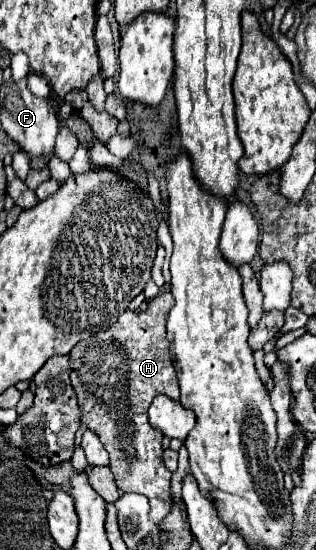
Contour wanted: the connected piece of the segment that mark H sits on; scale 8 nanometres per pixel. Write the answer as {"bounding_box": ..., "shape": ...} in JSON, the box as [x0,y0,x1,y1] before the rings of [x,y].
{"bounding_box":[70,292,180,524],"shape":[[[160,292],[156,298],[148,302],[146,312],[126,310],[122,316],[118,316],[116,324],[112,324],[104,332],[98,332],[78,342],[70,352],[70,380],[80,404],[82,424],[86,424],[88,430],[92,430],[108,450],[110,454],[108,468],[114,474],[114,482],[118,490],[138,492],[150,500],[150,520],[154,524],[160,524],[166,518],[166,514],[172,510],[172,498],[170,498],[172,474],[162,464],[162,446],[160,446],[162,434],[154,430],[148,420],[148,408],[154,396],[164,394],[173,400],[180,399],[178,378],[166,340],[166,316],[172,306],[174,306],[172,294]]]}

